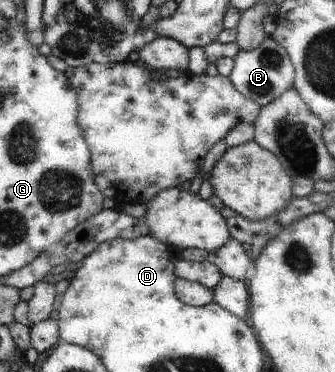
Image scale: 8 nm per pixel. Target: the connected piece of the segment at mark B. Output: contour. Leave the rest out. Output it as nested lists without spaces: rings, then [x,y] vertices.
[[[265,36],[256,47],[239,49],[232,56],[232,67],[226,77],[241,96],[262,107],[273,102],[282,92],[292,87],[294,70],[285,49],[274,39]]]

